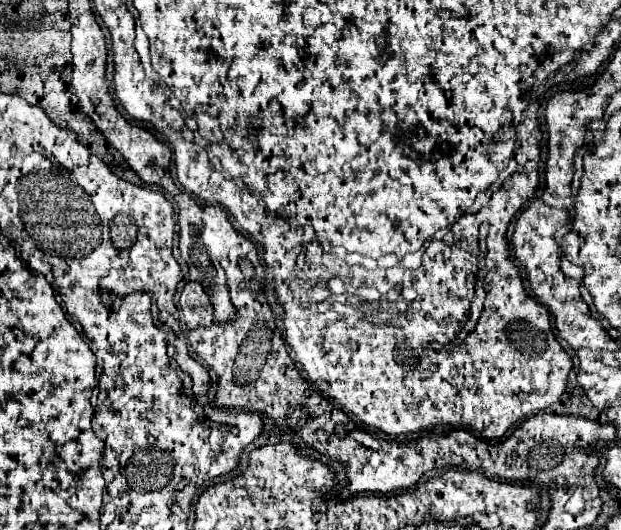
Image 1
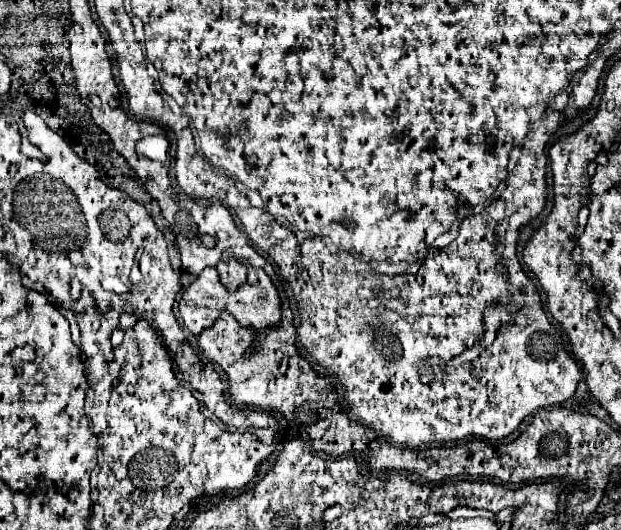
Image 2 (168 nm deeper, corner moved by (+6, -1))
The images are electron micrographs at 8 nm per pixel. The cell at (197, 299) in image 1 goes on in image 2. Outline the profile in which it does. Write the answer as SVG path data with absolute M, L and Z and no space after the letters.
M253 266L247 268L247 280L235 292L229 292L221 284L215 268L205 268L199 274L199 278L183 292L179 308L181 308L185 326L195 336L199 336L203 330L211 328L221 312L229 312L243 328L253 328L257 332L281 326L281 318L283 318L281 316L281 298L279 298L275 284L271 282L271 278L267 276L267 272L263 268L253 268Z

